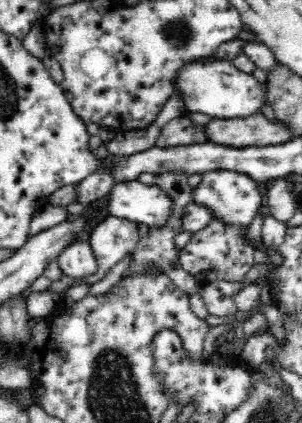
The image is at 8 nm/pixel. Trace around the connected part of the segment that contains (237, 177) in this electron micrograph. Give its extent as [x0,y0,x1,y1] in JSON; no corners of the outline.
[192,169,261,226]

